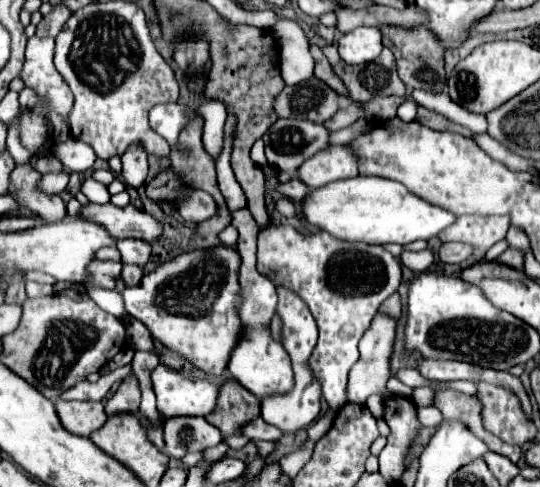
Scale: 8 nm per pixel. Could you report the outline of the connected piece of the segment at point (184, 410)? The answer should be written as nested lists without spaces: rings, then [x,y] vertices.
[[[165,364],[155,366],[151,378],[153,376],[153,390],[157,390],[157,408],[165,416],[207,416],[215,410],[219,398],[219,384],[205,378],[197,378],[193,374],[185,374]]]

